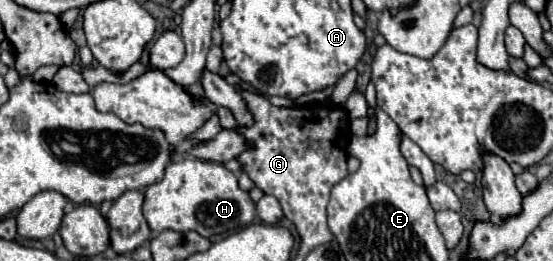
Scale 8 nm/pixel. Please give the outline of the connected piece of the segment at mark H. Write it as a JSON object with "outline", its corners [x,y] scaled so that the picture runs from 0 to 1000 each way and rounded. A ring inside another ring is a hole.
{"outline":[[[324,609],[298,640],[298,678],[262,724],[259,824],[277,885],[356,885],[382,916],[421,893],[461,839],[461,778],[429,701],[429,678],[400,625]]]}

